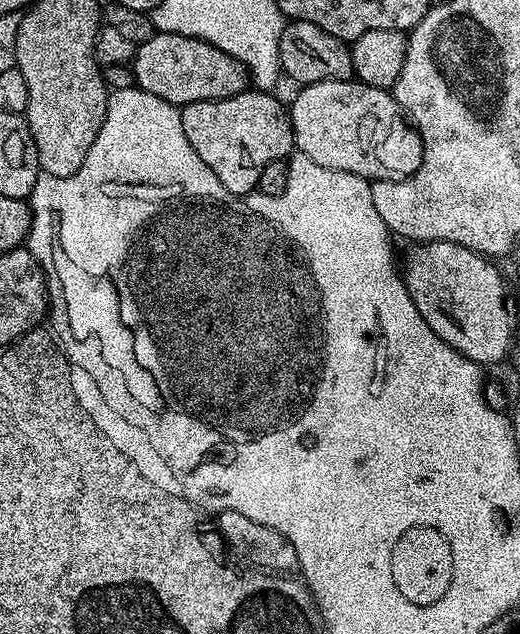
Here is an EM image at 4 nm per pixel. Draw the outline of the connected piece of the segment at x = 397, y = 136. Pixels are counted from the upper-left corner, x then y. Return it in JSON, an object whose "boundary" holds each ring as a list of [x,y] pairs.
{"boundary":[[[355,78],[314,82],[303,85],[299,91],[296,101],[290,104],[292,138],[299,155],[318,162],[318,166],[363,176],[369,181],[407,180],[418,170],[424,157],[424,143],[391,91],[366,86]]]}

